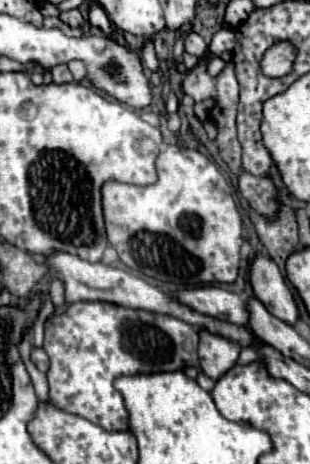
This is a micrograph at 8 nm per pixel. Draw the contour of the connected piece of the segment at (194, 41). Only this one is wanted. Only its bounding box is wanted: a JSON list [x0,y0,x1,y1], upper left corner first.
[185,32,207,58]

